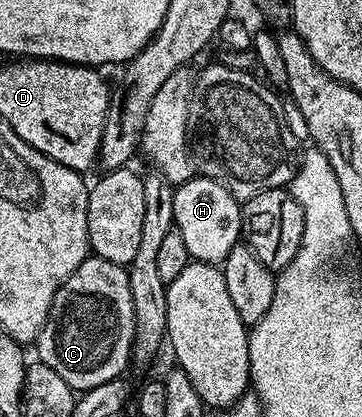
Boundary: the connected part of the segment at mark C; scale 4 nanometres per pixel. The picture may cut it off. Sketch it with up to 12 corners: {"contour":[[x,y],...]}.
{"contour":[[89,256],[37,339],[82,392],[124,373],[135,339],[128,267]]}

